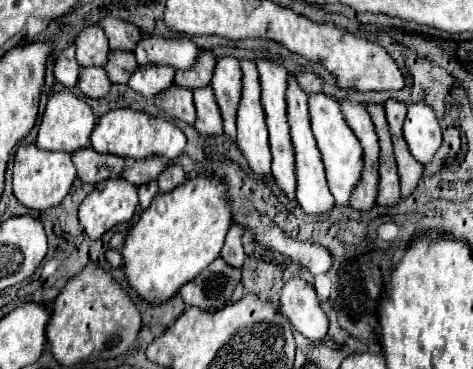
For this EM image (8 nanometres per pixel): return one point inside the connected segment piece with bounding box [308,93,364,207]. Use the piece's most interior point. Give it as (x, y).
(341, 151)

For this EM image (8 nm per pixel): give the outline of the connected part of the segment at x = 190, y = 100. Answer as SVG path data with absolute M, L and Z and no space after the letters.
M172 85L172 87L168 87L168 91L162 91L156 97L156 107L164 109L168 117L182 119L188 125L194 125L194 121L196 121L194 95L192 95L192 91L180 87L180 85Z

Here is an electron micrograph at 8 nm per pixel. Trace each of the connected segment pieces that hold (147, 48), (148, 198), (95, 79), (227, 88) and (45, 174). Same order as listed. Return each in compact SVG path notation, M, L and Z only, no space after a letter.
M144 35L138 43L134 55L140 65L170 65L174 69L190 69L202 53L202 47L190 39L162 39Z
M156 181L140 185L140 187L138 187L138 195L140 195L140 209L146 209L146 207L152 203L152 199L156 197L156 193L158 193L158 183L156 183Z
M82 67L78 89L86 97L94 97L94 99L106 97L110 93L110 85L112 83L102 67Z
M220 57L216 63L212 89L224 119L224 133L236 141L236 111L242 97L242 69L234 57Z
M20 145L14 155L12 187L14 187L16 199L24 207L30 207L36 211L46 211L50 207L56 207L68 195L76 177L76 167L72 163L70 153L62 153L62 151L52 153L52 151L42 151L36 145Z

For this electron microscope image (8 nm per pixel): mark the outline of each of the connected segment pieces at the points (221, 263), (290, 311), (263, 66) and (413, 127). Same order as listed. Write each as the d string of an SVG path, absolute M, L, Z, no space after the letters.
M218 257L194 281L180 289L180 297L186 305L196 305L202 311L216 311L230 301L240 279L240 269L230 267L222 257Z
M290 279L280 293L280 313L292 327L312 341L320 341L328 331L328 317L320 309L314 285L304 279Z
M260 59L256 61L260 71L262 85L262 105L266 111L266 123L270 133L270 149L272 149L272 175L278 187L288 195L288 199L296 199L296 161L294 161L294 145L290 137L290 125L286 115L286 87L288 87L288 71L274 61Z
M410 103L404 121L404 139L420 163L430 163L442 145L442 127L434 109L426 103Z

